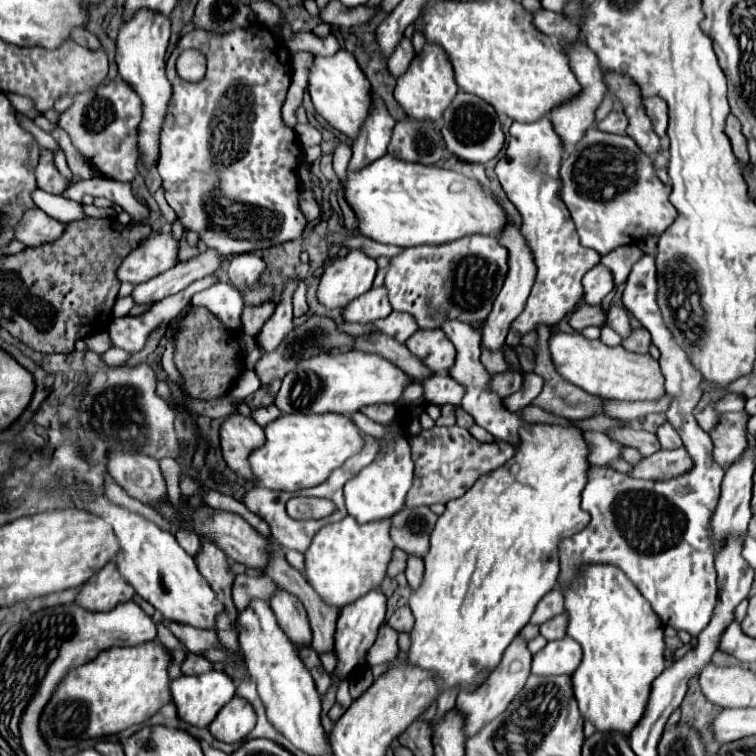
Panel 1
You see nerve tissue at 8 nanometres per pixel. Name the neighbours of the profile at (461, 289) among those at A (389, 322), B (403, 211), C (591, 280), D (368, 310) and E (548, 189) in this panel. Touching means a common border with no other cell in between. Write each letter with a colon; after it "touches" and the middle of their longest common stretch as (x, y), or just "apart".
A: touches (409, 314)
B: touches (453, 240)
C: apart
D: touches (388, 297)
E: apart

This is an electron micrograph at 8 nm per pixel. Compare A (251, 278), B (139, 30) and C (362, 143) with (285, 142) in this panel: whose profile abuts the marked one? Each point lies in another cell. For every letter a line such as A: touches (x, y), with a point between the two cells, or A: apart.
A: touches (244, 252)
B: touches (166, 108)
C: apart

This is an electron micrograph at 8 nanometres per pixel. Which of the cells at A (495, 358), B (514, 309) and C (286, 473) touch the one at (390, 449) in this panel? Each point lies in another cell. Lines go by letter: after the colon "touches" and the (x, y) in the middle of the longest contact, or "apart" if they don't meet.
A: apart
B: apart
C: touches (356, 425)

